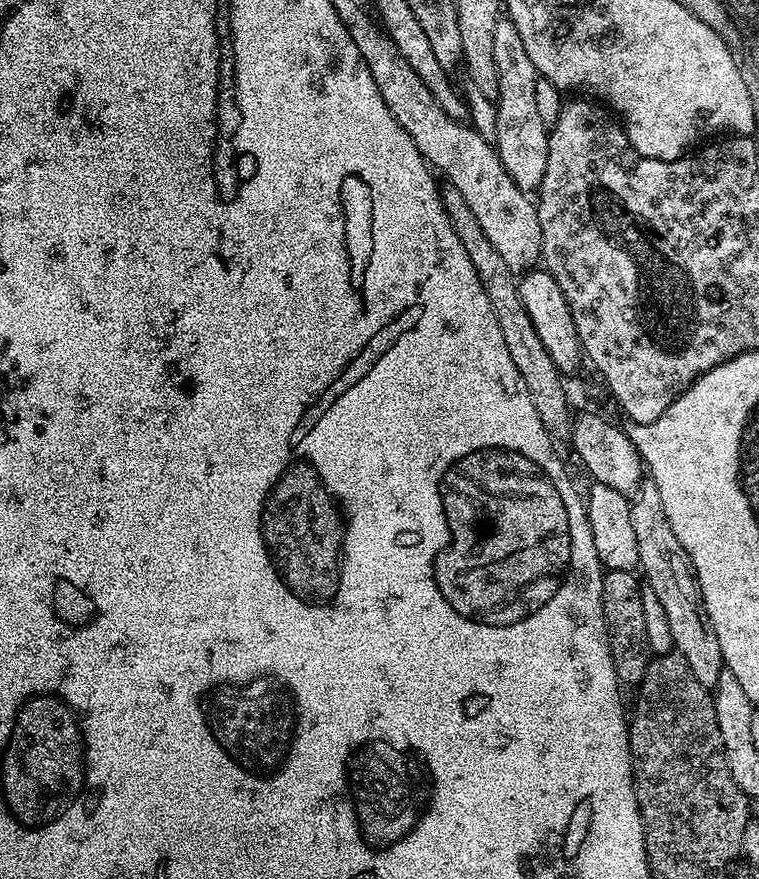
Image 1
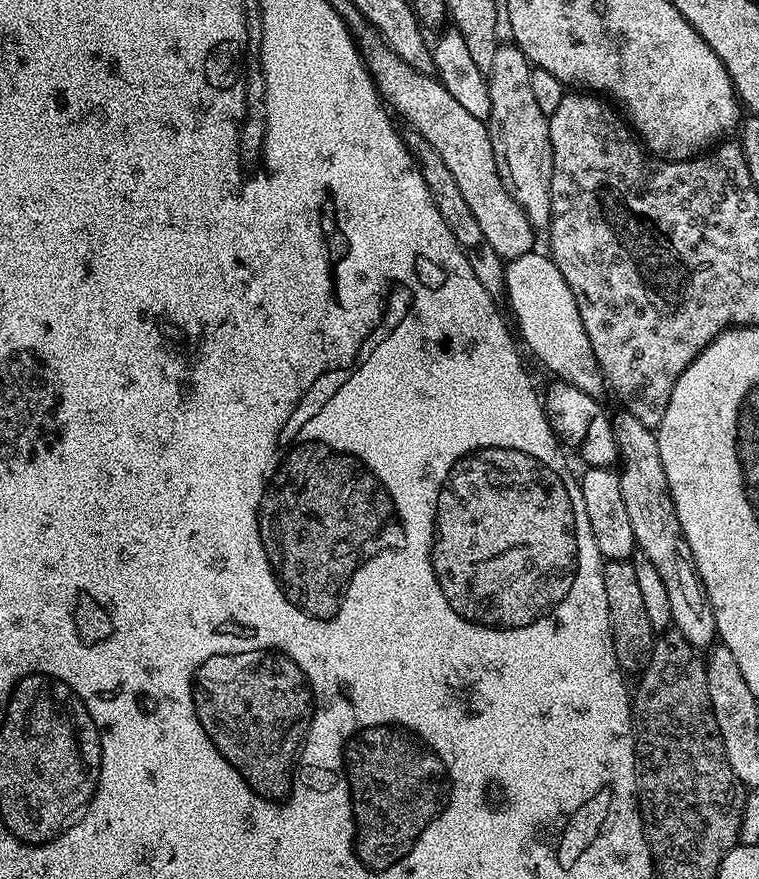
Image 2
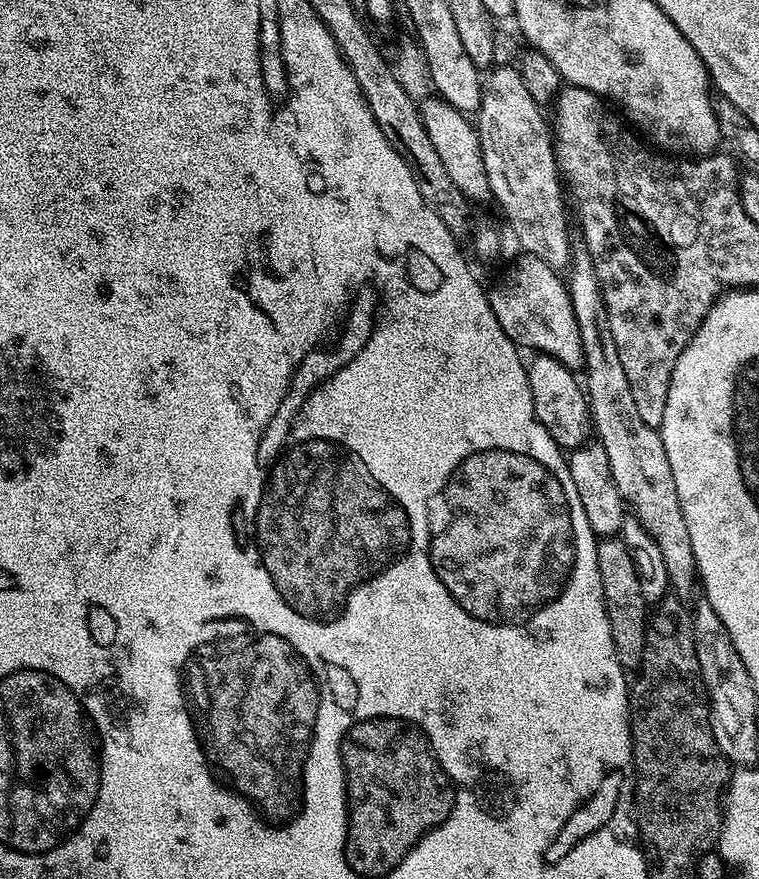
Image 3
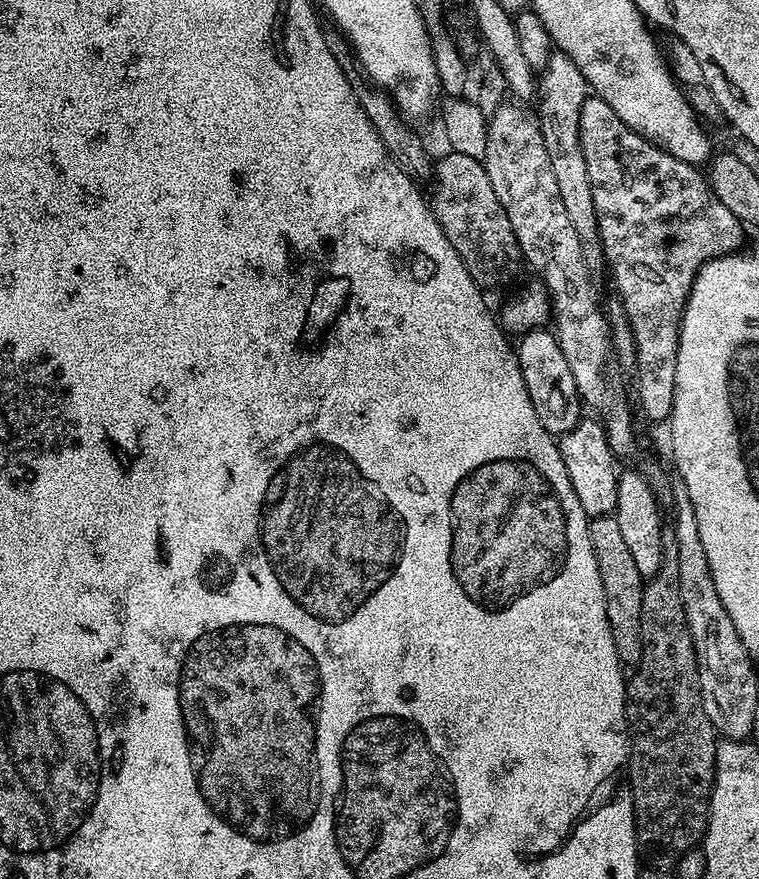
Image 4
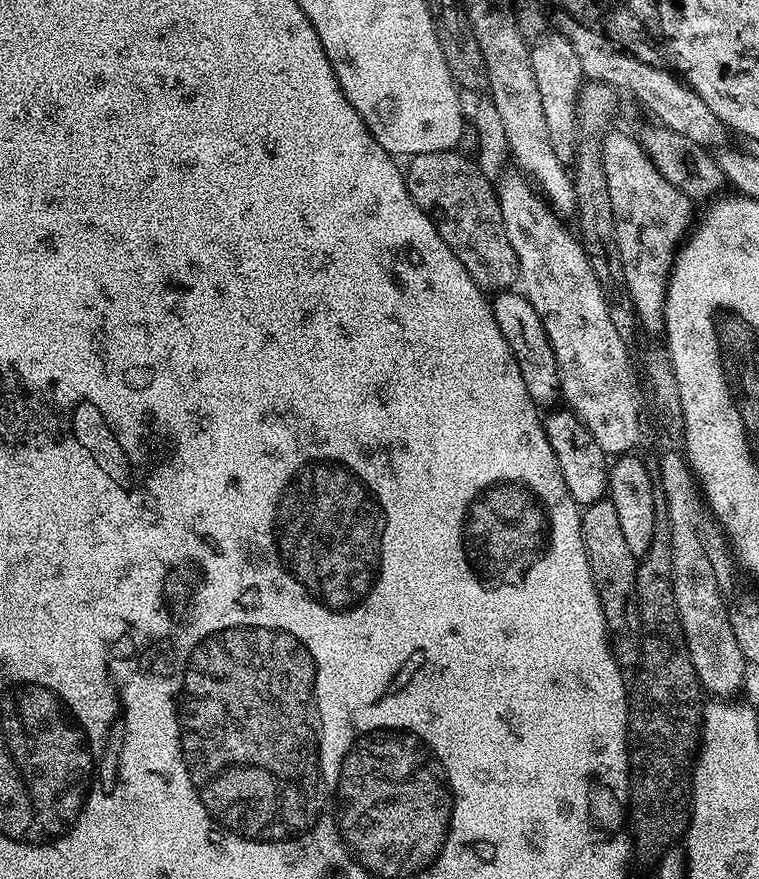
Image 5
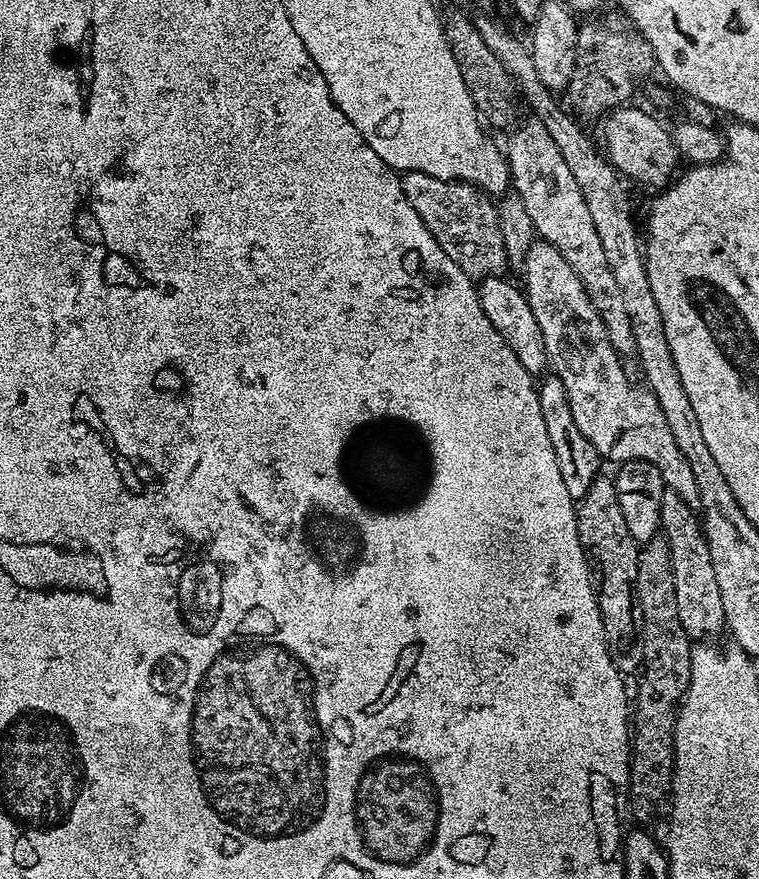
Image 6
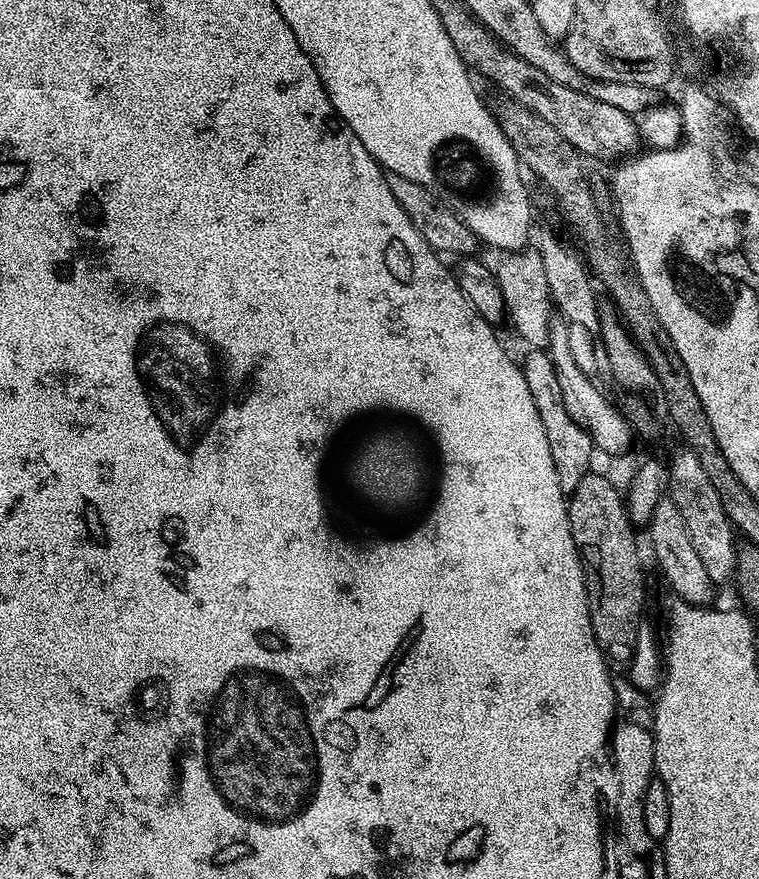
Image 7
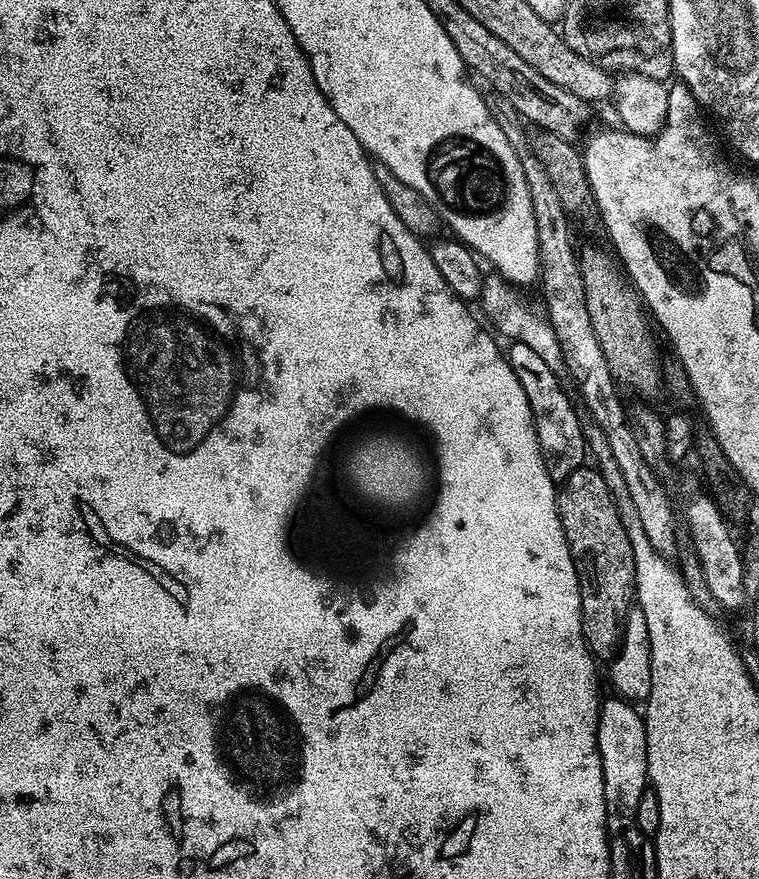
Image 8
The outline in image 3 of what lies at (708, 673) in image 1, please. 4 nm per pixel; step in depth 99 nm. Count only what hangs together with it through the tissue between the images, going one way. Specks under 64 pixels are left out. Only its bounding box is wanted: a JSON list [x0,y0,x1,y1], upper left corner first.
[566,247,698,598]

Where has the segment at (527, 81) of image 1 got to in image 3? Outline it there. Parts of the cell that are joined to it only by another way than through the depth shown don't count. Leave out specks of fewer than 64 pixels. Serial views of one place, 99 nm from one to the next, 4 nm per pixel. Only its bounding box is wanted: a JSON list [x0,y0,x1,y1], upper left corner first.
[474,67,574,270]

